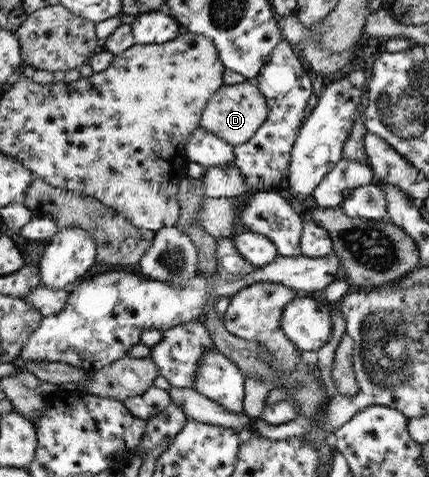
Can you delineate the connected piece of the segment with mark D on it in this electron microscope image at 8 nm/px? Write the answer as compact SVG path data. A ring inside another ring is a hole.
M254 81L225 84L210 98L209 104L203 109L200 126L236 147L249 141L266 122L268 116L269 104L266 102L266 96Z

